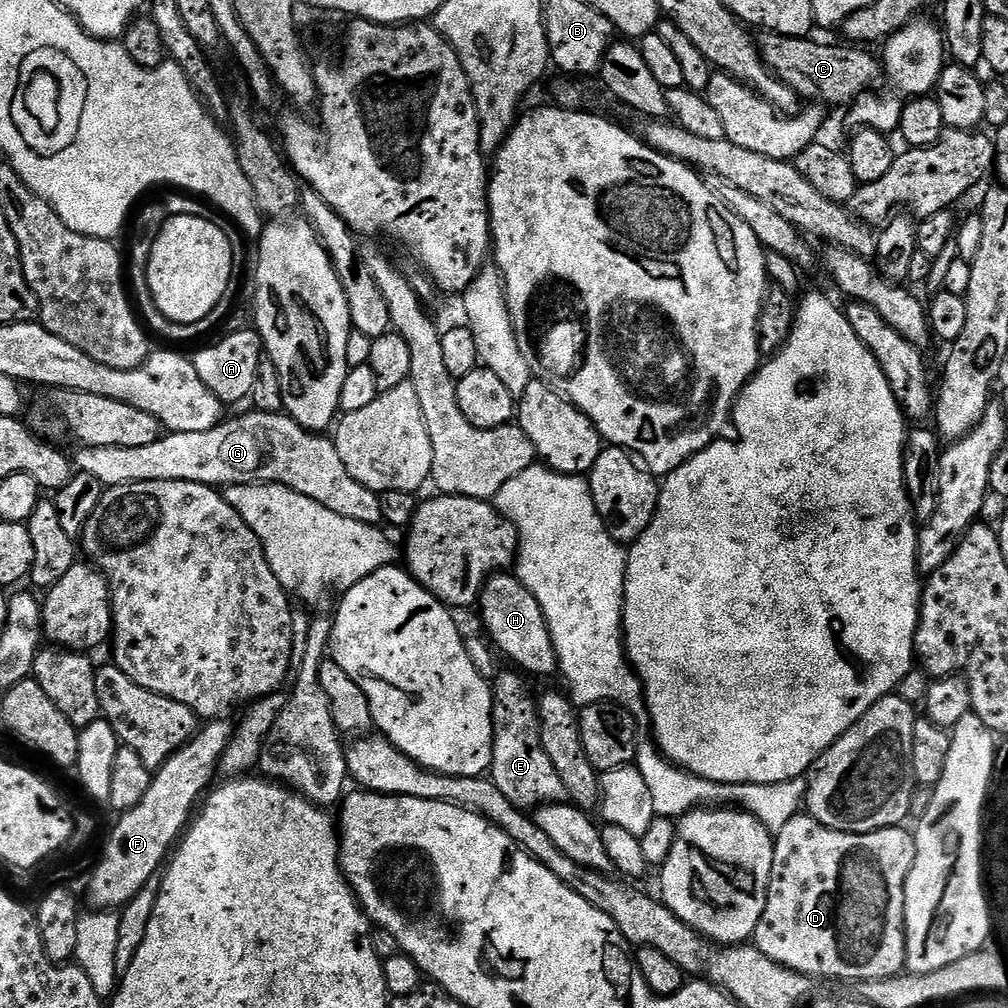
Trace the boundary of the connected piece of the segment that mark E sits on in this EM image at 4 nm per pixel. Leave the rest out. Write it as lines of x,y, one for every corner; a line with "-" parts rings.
501,671
492,684
492,767
490,779
514,802
514,806
525,810
535,810
546,804
558,804
565,799
562,778
558,778
558,770
554,770
554,762
546,758
546,750
542,750
540,741
540,716
536,712
534,692
528,689
529,681
519,671

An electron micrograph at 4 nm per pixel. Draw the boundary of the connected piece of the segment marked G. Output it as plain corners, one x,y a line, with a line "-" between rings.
248,410
245,416
225,419
216,428
202,430
202,434
168,432
150,446
81,447
79,451
74,456
75,467
98,478
105,486
155,480
185,480
213,486
281,484
298,494
306,494
306,498
314,498
318,506
334,510
342,518
377,526
384,524
379,495
362,486
346,470
335,439
306,430
287,414

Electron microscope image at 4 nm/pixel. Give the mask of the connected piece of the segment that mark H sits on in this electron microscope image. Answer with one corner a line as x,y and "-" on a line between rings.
508,570
493,572
480,591
479,608
480,620
488,631
487,639
491,647
512,663
509,665
515,666
529,677
555,677
559,673
560,663
554,650
554,642
550,638
548,619
542,614
542,606
538,606
538,598
534,598
534,594
526,590
519,576

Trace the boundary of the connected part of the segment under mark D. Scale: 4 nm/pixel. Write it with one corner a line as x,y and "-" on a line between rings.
801,814
790,818
790,822
786,822
786,826
782,826
780,832
775,833
774,836
774,866
770,874
770,883
768,884
768,897
766,898
766,910
762,910
762,918
758,918
758,926
756,927
756,934
754,943
758,950
762,950
762,954
766,954
766,958
770,958
774,962
778,962
782,966
786,966
795,972
801,972
803,976
809,978
817,978
821,976
822,979
828,980
852,980
851,982
859,982
862,980
885,980
891,976
901,975
905,971
906,965
904,959
906,958
906,934
904,933
904,911
906,910
906,878
910,874
910,870
914,866
914,858
916,857
916,838
911,831
907,832
907,827
897,826
895,828
883,828
877,832
835,832
826,826
822,826
822,822
818,822
813,816

